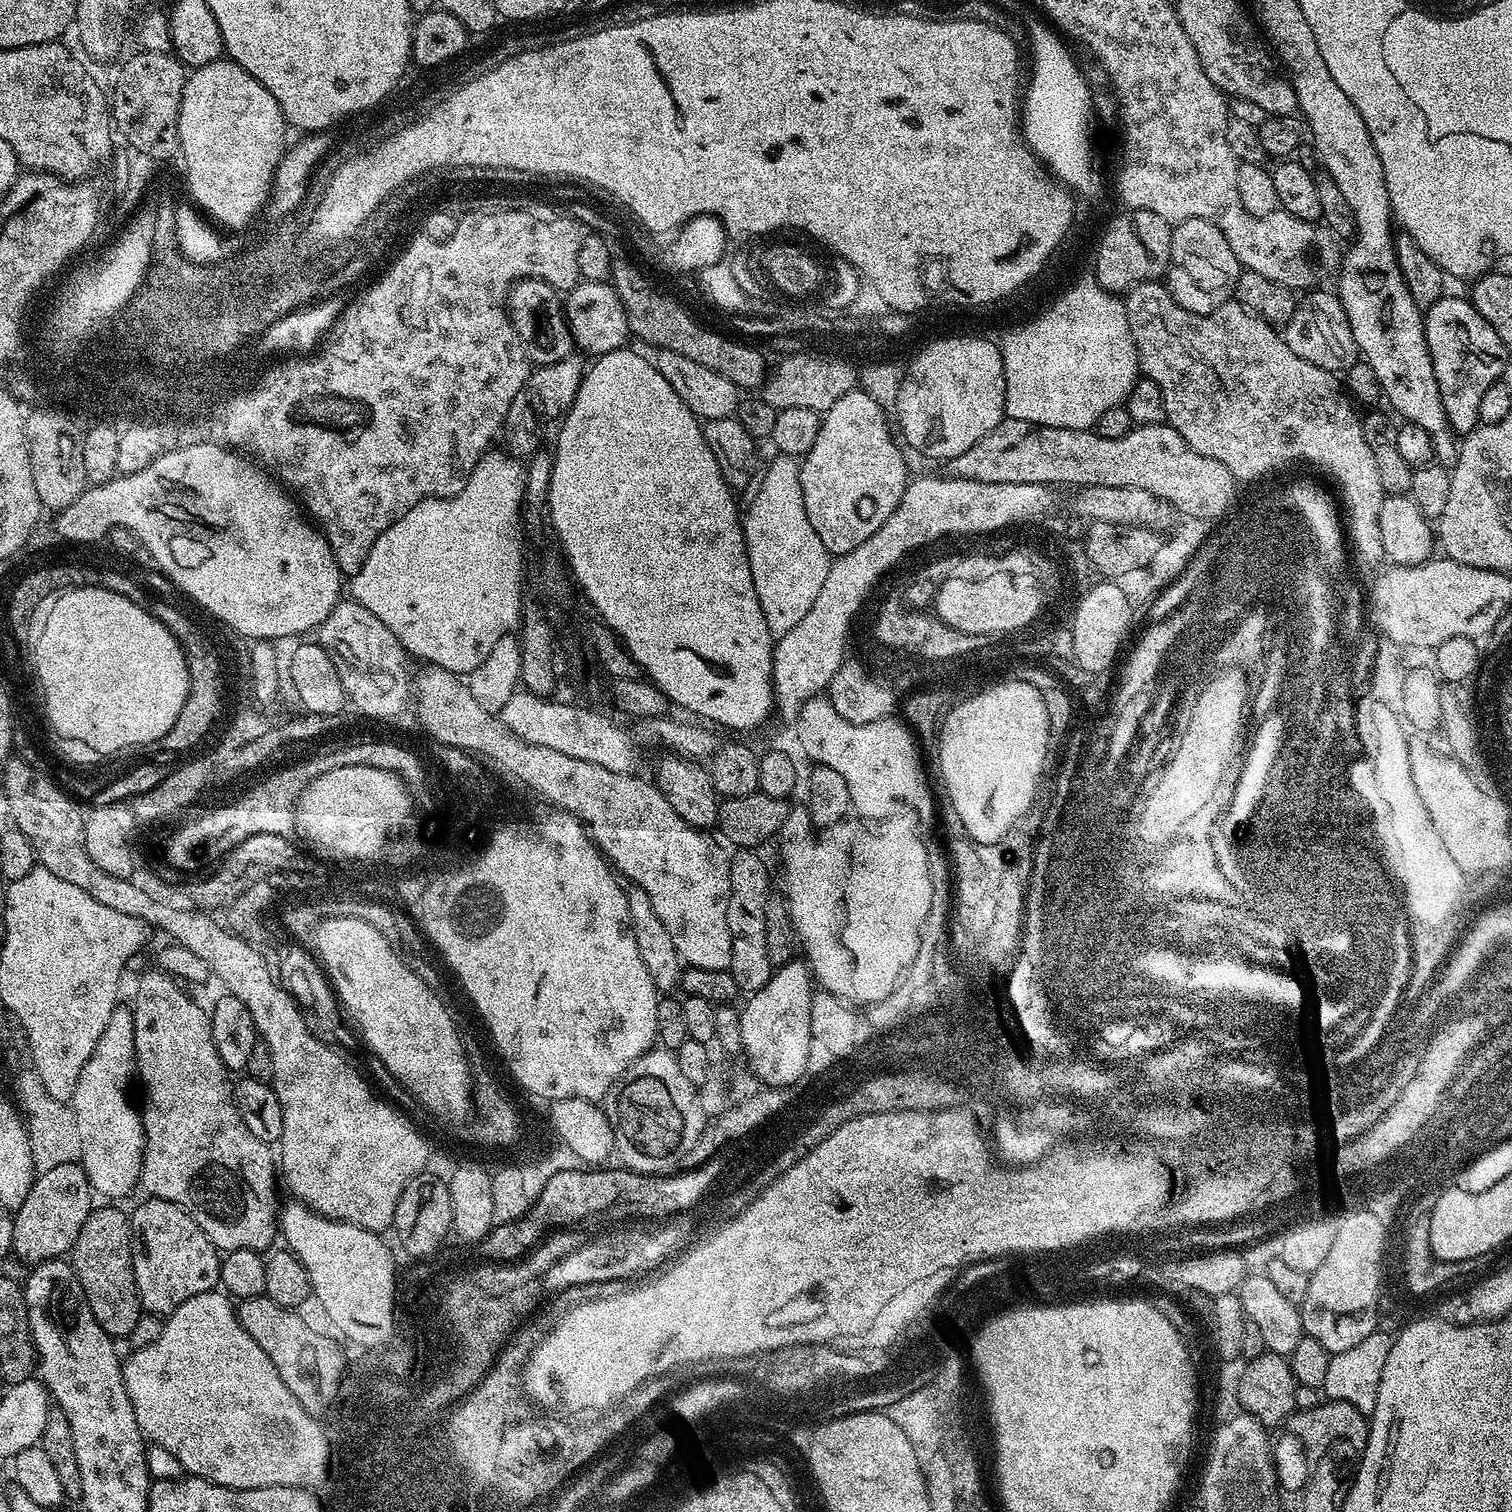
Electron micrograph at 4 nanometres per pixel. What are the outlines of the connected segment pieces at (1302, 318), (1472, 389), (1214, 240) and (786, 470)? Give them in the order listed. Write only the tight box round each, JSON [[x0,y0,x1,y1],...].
[[1282,290,1358,374],[1423,294,1509,434],[1166,218,1242,314],[742,454,826,638]]

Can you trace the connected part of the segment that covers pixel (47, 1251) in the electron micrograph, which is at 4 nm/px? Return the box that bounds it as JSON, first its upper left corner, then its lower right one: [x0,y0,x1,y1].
[11,1163,94,1266]

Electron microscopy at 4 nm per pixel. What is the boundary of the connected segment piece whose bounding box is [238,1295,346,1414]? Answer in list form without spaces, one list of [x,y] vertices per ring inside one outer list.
[[[266,1295],[239,1301],[238,1315],[246,1334],[250,1334],[250,1338],[254,1338],[254,1342],[258,1342],[262,1350],[266,1350],[266,1358],[274,1362],[274,1370],[278,1370],[280,1376],[284,1372],[284,1360],[292,1362],[294,1370],[290,1372],[308,1376],[306,1380],[288,1388],[298,1394],[300,1405],[313,1414],[325,1411],[326,1402],[329,1402],[330,1394],[337,1387],[338,1376],[346,1373],[345,1349],[330,1337],[308,1328],[299,1311],[278,1306]]]

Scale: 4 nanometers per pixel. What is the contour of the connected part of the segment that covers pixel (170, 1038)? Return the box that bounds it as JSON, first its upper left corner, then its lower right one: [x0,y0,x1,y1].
[130,970,278,1253]

